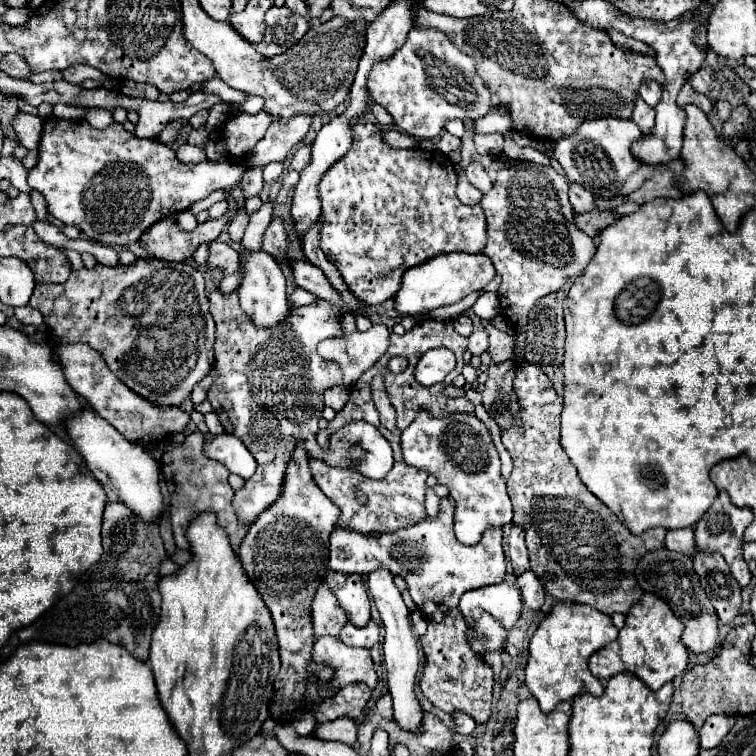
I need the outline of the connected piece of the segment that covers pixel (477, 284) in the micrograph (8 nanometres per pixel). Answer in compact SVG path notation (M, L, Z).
M450 252L450 254L440 254L428 260L426 264L410 268L402 276L400 290L394 296L394 308L400 314L410 314L410 316L420 316L426 314L434 308L448 306L460 302L464 296L482 290L492 278L496 276L494 264L486 254L466 254L466 252Z

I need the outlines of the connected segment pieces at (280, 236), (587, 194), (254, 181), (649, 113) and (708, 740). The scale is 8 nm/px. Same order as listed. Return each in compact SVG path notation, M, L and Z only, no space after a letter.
M272 218L270 226L264 232L264 240L262 240L262 250L270 252L276 262L284 268L292 268L292 258L288 254L288 242L286 242L286 228L284 228L284 220L282 218Z
M572 182L568 196L570 196L570 202L572 202L572 206L574 206L574 210L578 214L594 210L594 196L592 196L592 192L586 190L586 188L582 188L580 184Z
M248 168L246 176L240 180L242 190L244 190L244 198L250 196L258 196L264 188L264 180L262 180L262 170L260 168Z
M642 98L636 100L632 120L640 126L640 130L642 130L644 134L650 134L650 132L654 130L654 114L656 114L656 112L654 112L646 102L642 102Z
M718 714L718 716L710 716L704 726L700 728L700 746L702 748L714 748L722 742L722 738L726 736L726 732L730 732L730 728L736 724L736 716L728 716L728 714Z

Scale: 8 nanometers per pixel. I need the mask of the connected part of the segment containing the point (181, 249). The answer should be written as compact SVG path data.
M230 212L228 216L202 222L194 232L182 232L178 230L174 218L164 218L158 220L158 224L154 224L140 238L140 244L154 258L170 260L170 262L188 262L198 246L214 242L220 236L220 232L226 230L228 220L230 220Z

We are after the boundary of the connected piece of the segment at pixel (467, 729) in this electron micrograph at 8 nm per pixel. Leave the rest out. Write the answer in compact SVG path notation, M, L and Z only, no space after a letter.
M454 714L454 720L456 720L456 732L474 736L474 732L476 732L476 722L474 722L470 716L466 716L466 714Z

